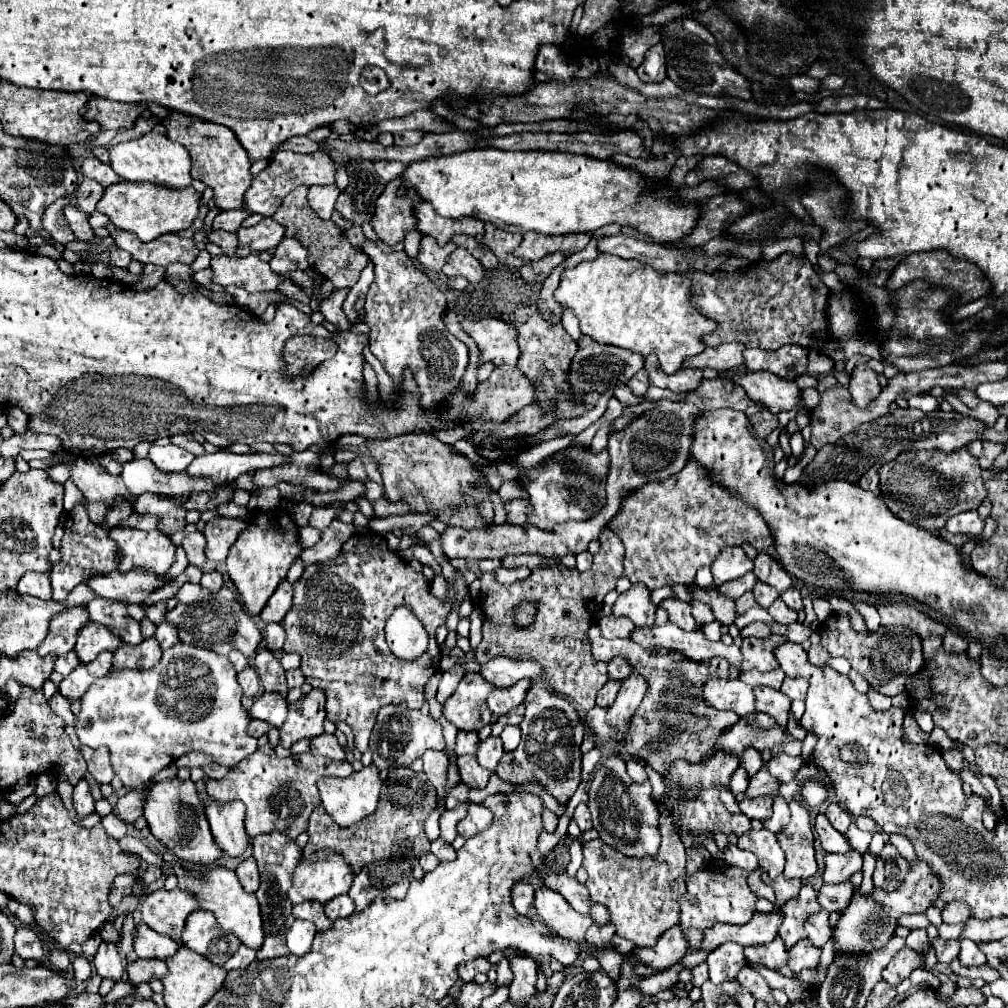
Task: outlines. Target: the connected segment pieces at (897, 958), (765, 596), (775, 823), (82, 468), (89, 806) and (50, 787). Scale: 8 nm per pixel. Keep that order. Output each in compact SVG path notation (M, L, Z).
M904 947L892 957L888 967L882 971L882 977L888 985L896 987L900 981L904 981L910 975L912 969L918 969L918 967L922 967L920 955L916 951L912 951L910 947Z
M756 581L756 585L754 585L752 593L754 593L756 601L758 601L764 609L766 609L766 607L770 607L770 605L772 605L772 601L776 601L776 599L778 599L776 589L772 589L772 587L770 587L768 583L764 583L764 581Z
M776 795L776 797L774 797L774 807L772 807L772 809L774 809L774 813L772 813L770 819L764 821L764 827L770 829L770 831L774 831L774 833L780 833L780 829L784 829L784 827L788 825L788 821L790 821L788 801L786 801L784 797Z
M78 457L76 463L70 467L70 473L72 473L72 481L78 485L78 489L82 491L82 495L86 497L86 501L102 501L106 503L108 507L114 507L114 501L116 499L128 499L130 497L130 489L124 485L122 477L120 475L110 475L102 465L98 465L98 459L84 459L84 457Z
M86 779L78 781L78 785L74 785L74 793L72 793L72 805L78 811L78 815L88 815L94 811L94 799L90 795L88 783Z
M43 773L37 777L37 786L35 788L34 794L37 799L44 797L54 791L56 791L58 785L58 780L53 773Z

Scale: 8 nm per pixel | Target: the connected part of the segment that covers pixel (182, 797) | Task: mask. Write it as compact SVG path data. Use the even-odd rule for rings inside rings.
M178 777L174 779L166 779L166 781L158 781L152 783L148 787L148 799L144 803L144 817L150 825L150 831L182 861L188 863L196 863L196 865L208 865L214 863L220 855L222 849L216 845L212 833L210 833L210 825L202 813L202 801L196 793L194 787L186 787L188 781L182 781Z

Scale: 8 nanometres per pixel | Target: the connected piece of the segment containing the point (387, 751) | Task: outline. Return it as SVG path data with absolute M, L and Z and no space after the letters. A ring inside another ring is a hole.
M390 705L380 709L376 729L372 731L370 749L374 751L374 765L384 769L388 765L410 765L414 759L422 757L426 749L444 749L446 741L442 735L442 725L420 711L408 709L408 705Z

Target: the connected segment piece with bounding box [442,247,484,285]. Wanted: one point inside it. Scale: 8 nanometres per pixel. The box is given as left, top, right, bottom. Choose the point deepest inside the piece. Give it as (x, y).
(462, 263)

